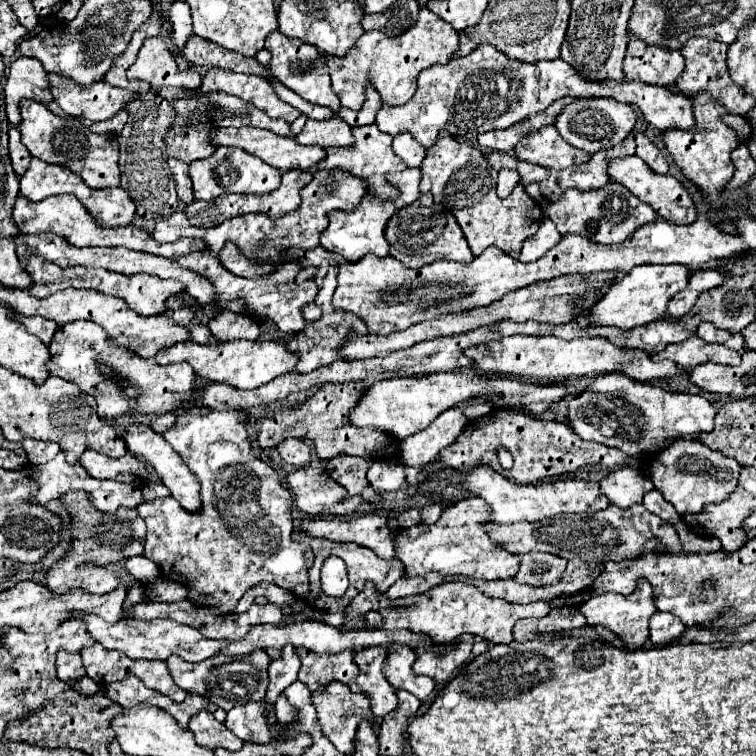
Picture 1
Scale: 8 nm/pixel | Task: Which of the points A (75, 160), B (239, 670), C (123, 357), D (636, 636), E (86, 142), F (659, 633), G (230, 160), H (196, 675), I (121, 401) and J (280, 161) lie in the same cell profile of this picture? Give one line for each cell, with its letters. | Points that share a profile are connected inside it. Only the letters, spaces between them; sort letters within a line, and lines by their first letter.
A E
B H
C I
D
F
G
J

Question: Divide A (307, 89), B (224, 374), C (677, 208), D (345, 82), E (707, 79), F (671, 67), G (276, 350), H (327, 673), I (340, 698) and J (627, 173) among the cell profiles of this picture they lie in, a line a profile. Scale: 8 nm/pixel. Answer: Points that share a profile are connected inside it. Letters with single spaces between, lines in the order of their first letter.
A
B G
C J
D
E
F
H
I

